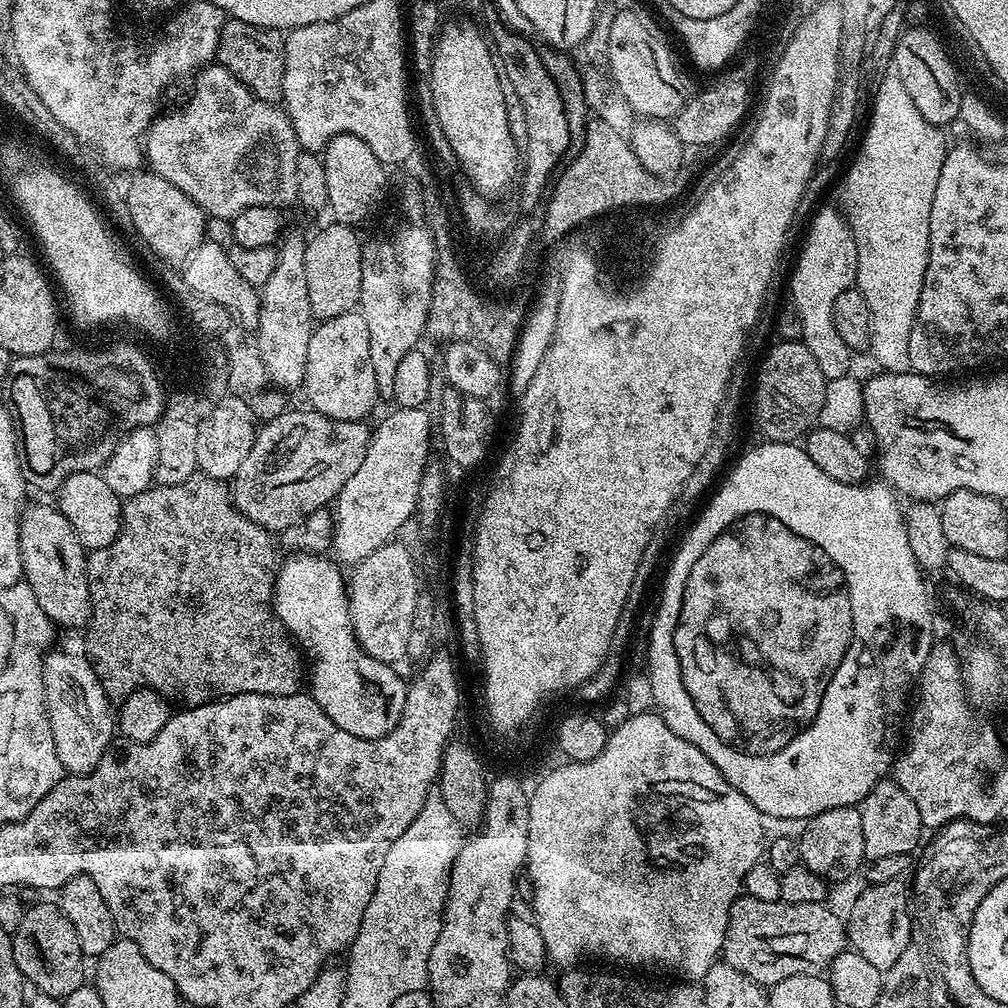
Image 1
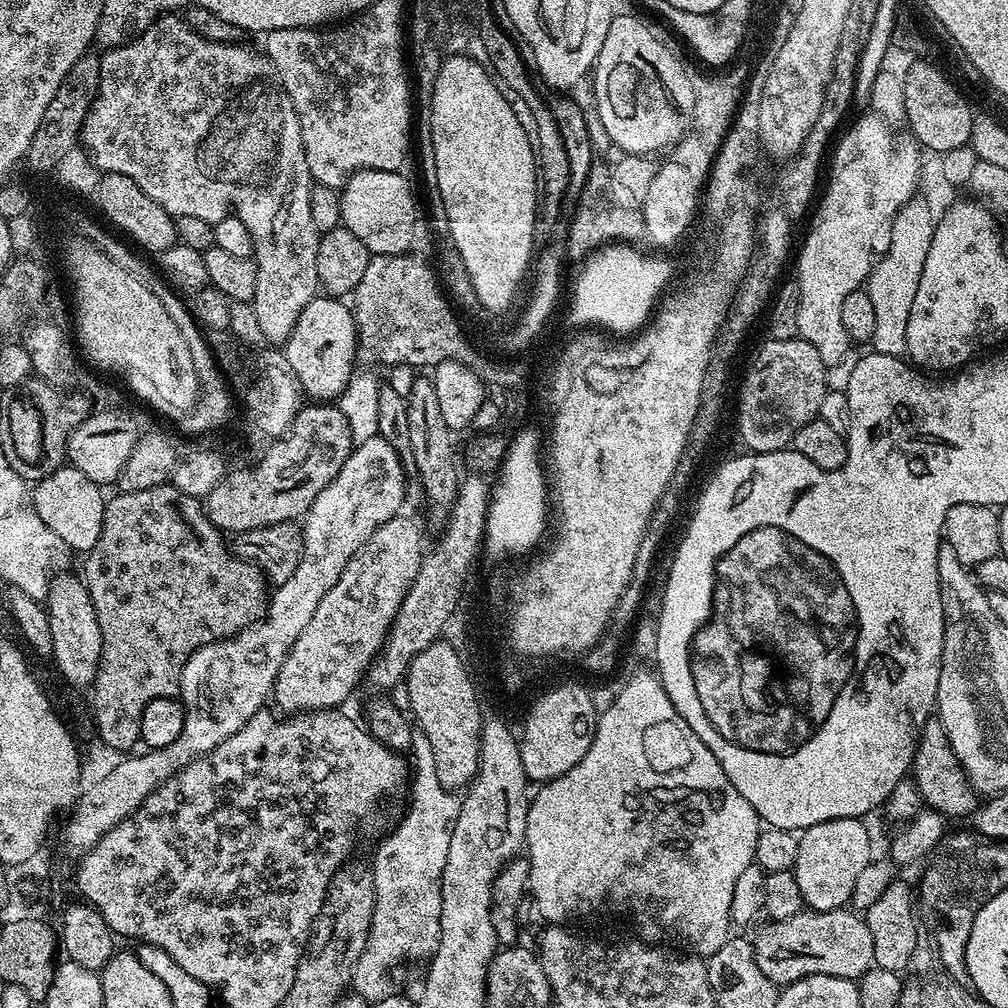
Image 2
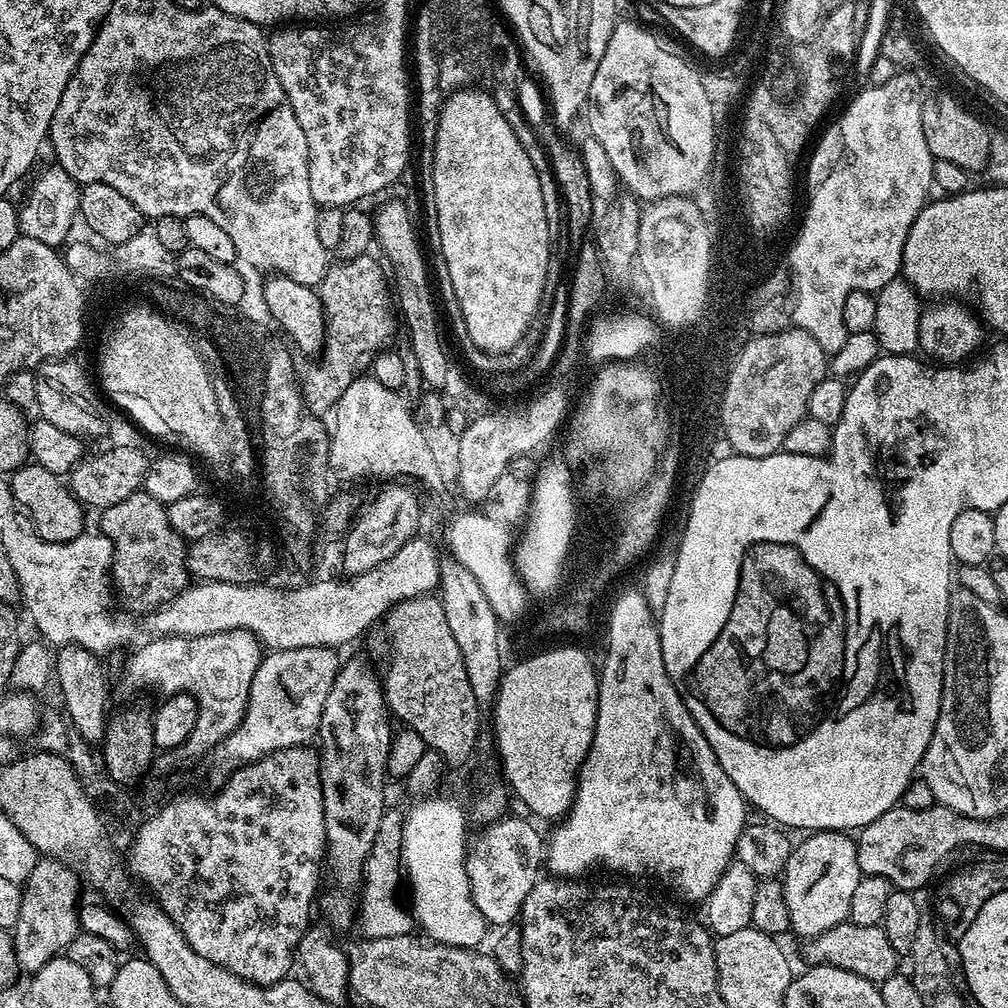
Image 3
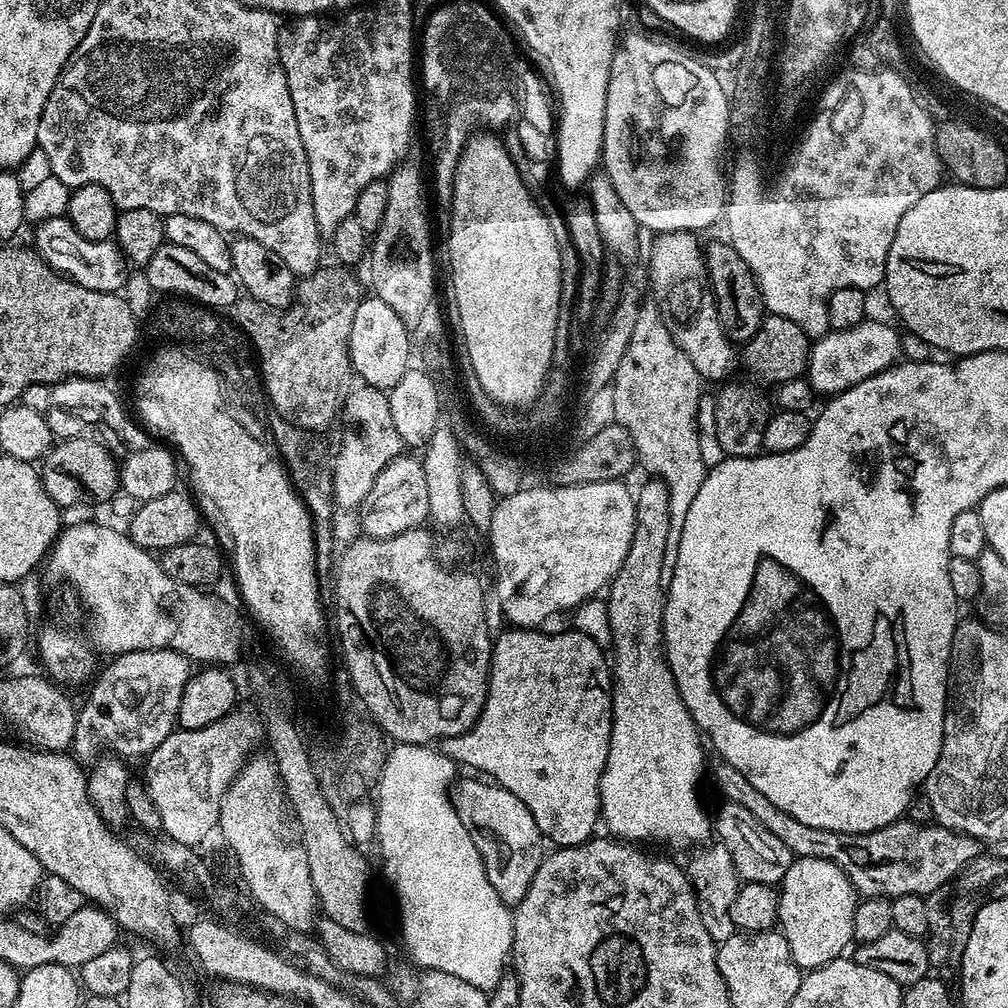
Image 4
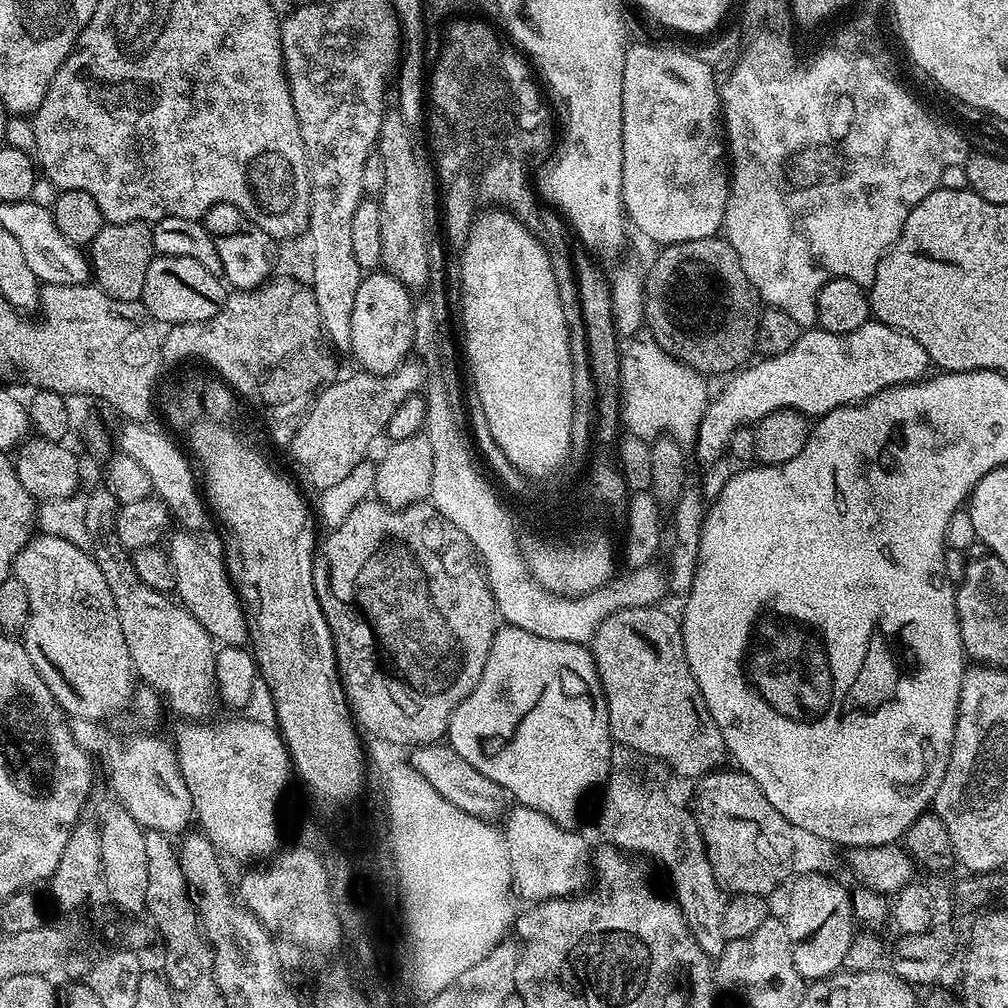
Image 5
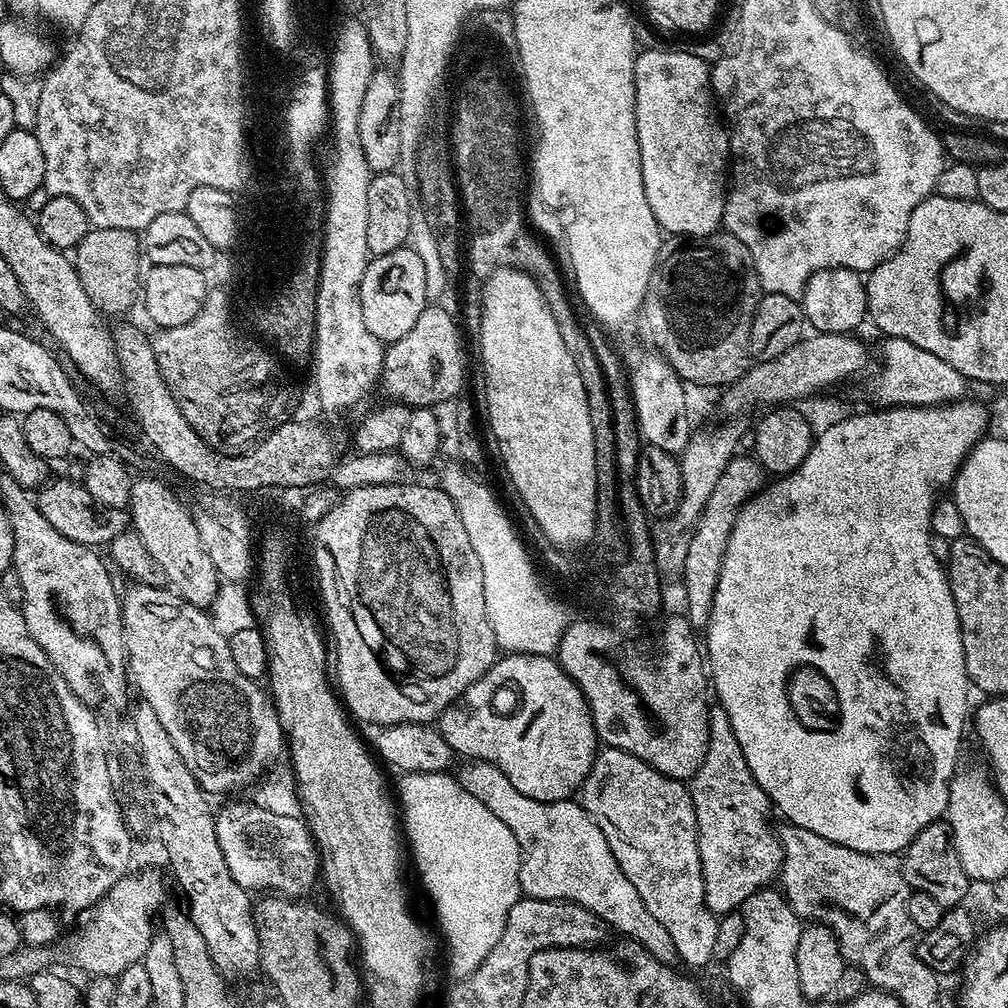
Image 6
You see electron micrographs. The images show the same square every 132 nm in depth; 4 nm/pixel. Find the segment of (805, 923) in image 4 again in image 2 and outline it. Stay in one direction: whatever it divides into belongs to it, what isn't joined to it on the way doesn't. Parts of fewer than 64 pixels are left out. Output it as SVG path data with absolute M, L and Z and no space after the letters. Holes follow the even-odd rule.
M834 818L830 822L818 822L799 833L800 845L794 873L798 890L801 891L804 903L811 911L829 912L835 908L845 907L851 901L858 873L874 859L872 840L868 837L868 828L864 823L865 821L860 818Z

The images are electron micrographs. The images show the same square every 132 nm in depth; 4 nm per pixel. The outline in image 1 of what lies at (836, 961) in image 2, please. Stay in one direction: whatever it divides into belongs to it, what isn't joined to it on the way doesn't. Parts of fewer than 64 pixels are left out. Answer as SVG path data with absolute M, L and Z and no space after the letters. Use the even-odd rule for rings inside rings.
M747 894L737 896L730 906L728 925L724 935L723 963L734 966L734 970L742 970L746 978L755 984L771 986L791 976L803 976L813 970L827 969L828 964L839 952L845 951L848 944L848 933L845 921L836 912L827 908L827 903L788 904L780 900L762 902Z

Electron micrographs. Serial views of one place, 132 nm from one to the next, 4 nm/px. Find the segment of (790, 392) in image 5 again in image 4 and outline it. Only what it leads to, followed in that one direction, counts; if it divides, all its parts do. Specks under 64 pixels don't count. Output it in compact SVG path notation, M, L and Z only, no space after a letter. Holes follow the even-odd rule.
M866 318L858 326L850 326L850 330L829 330L811 345L806 379L813 392L831 398L850 386L858 386L858 382L866 382L866 378L892 367L901 359L901 333L896 333L880 320L872 319Z

